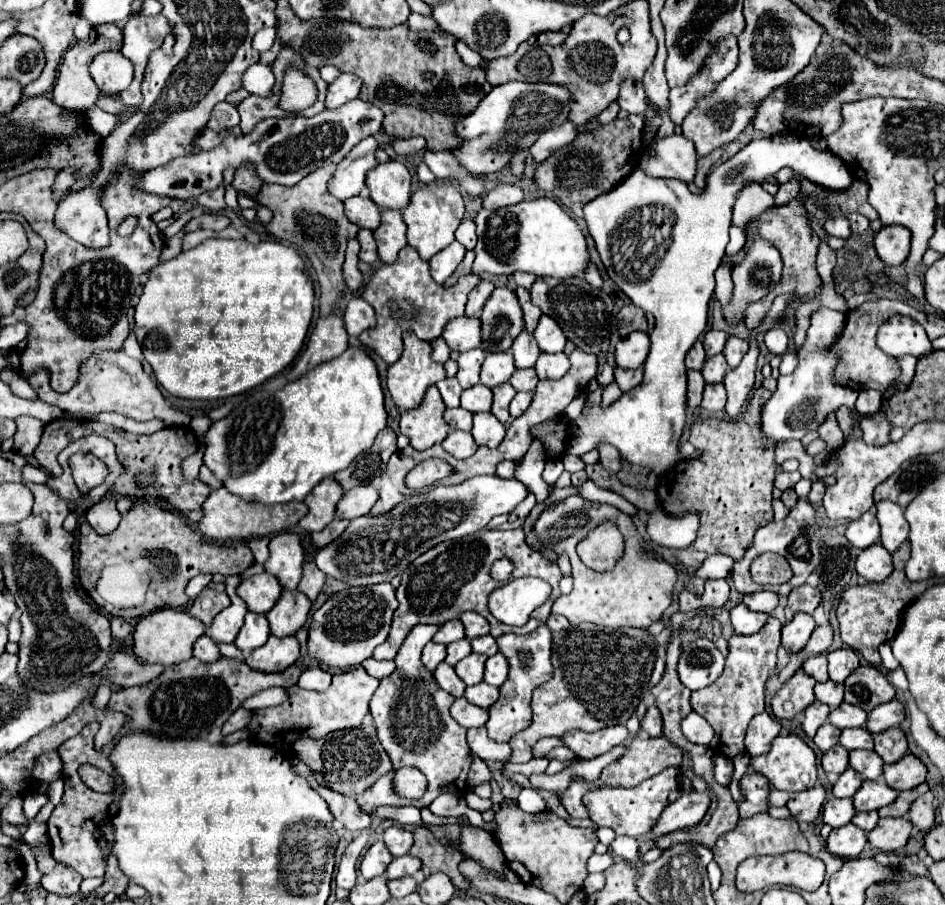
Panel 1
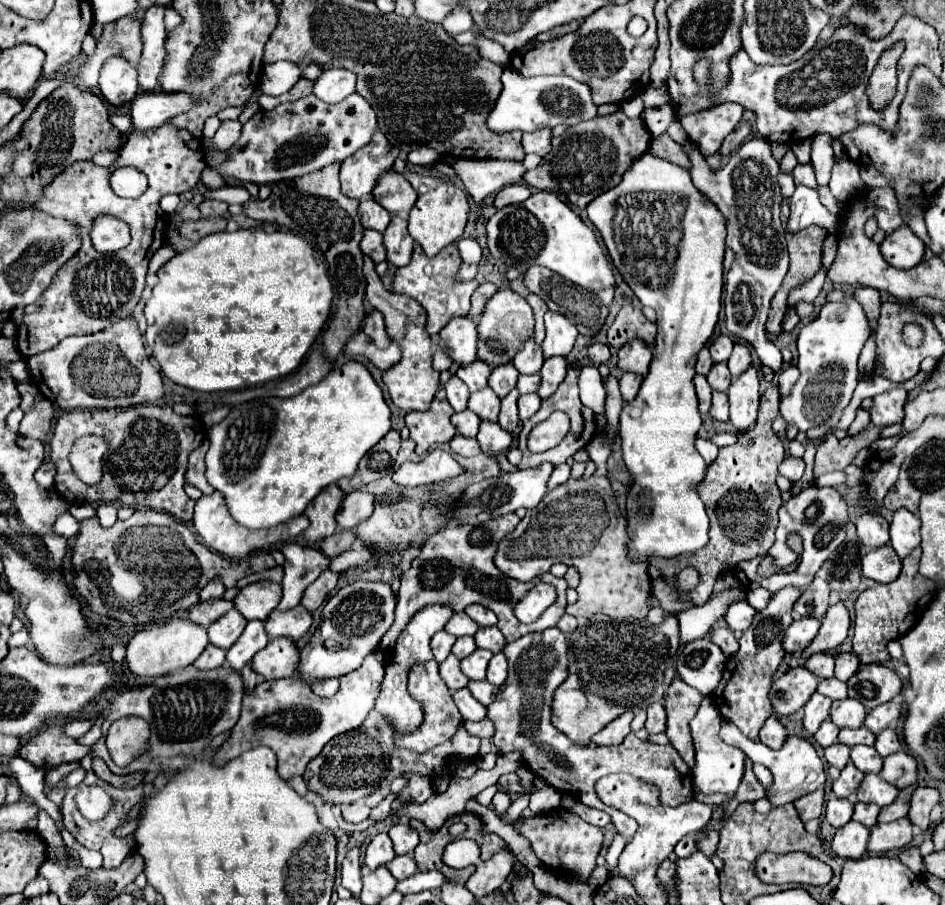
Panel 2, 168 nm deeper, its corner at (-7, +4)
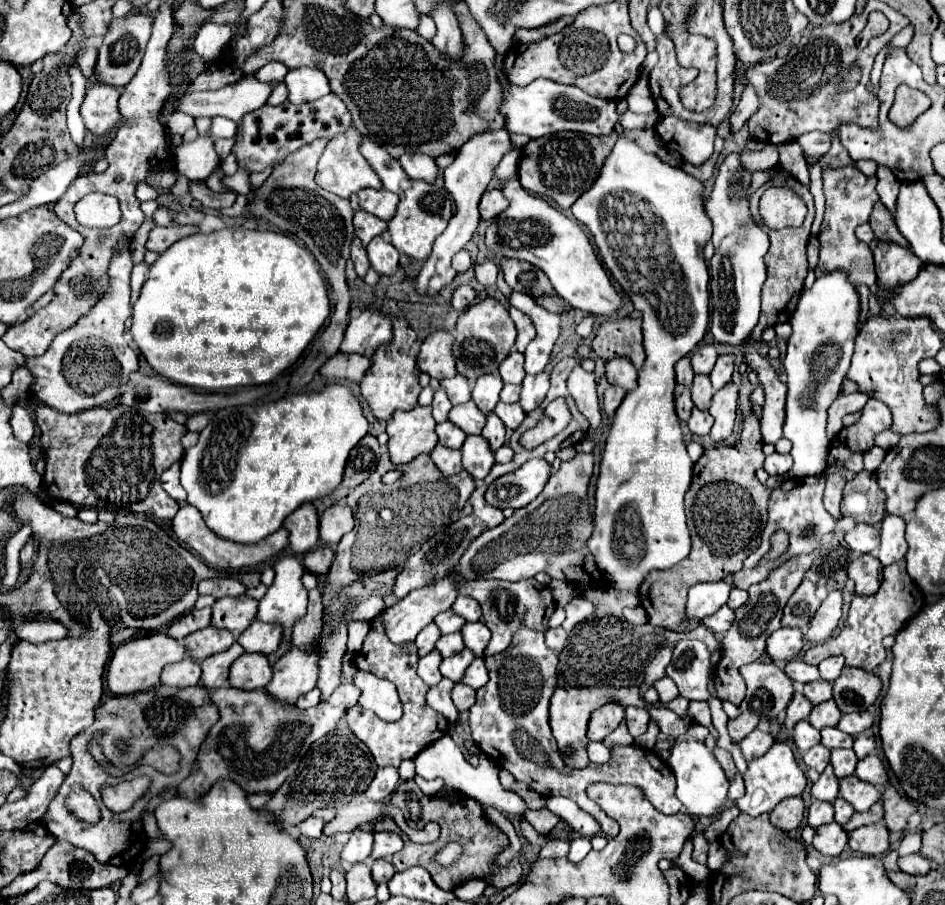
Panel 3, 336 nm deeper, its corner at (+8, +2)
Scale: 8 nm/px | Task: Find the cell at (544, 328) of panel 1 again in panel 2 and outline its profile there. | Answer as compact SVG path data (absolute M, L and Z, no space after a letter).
M547 311L545 313L545 329L547 329L547 335L543 341L543 355L545 357L553 357L553 355L567 357L569 351L573 349L575 337L577 337L575 325L567 317Z

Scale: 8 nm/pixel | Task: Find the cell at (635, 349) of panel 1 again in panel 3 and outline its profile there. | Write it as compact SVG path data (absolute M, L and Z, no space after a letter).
M620 357L620 359L610 359L610 361L606 363L606 379L608 379L610 385L618 385L618 387L622 387L622 389L626 389L626 391L632 391L632 389L636 387L638 371L636 371L636 367L634 367L628 359L624 359L624 357Z

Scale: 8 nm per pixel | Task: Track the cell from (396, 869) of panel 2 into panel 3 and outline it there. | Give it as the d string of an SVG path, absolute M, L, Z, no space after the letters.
M380 859L380 861L372 863L372 879L376 883L388 883L392 879L392 875L394 875L394 867L390 861Z

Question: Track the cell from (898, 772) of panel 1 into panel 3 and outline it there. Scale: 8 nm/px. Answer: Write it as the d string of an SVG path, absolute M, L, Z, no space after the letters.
M872 753L872 755L866 755L862 761L858 761L856 765L856 777L866 781L866 783L872 783L872 785L878 785L878 783L888 783L888 771L882 763L882 759Z

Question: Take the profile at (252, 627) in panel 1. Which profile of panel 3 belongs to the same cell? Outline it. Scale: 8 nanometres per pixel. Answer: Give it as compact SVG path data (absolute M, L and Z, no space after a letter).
M234 643L228 651L222 651L218 655L212 655L208 659L204 659L200 663L202 667L202 677L200 677L200 685L208 691L214 691L218 687L222 687L228 679L228 669L234 663L234 659L238 659L244 653L244 649Z

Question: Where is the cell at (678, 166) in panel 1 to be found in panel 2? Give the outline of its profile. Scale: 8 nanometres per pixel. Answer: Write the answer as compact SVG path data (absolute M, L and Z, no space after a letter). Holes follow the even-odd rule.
M763 139L745 141L731 159L717 171L711 171L705 163L703 153L693 143L683 145L689 157L689 173L695 187L709 199L715 201L719 211L727 219L727 245L735 253L731 271L725 275L725 323L729 333L747 339L763 365L779 371L783 367L781 351L767 339L765 319L769 313L769 301L781 287L787 267L789 253L785 241L785 229L779 221L779 207L783 203L781 189L777 185L779 163L771 157L771 147ZM765 263L765 265L761 265Z

